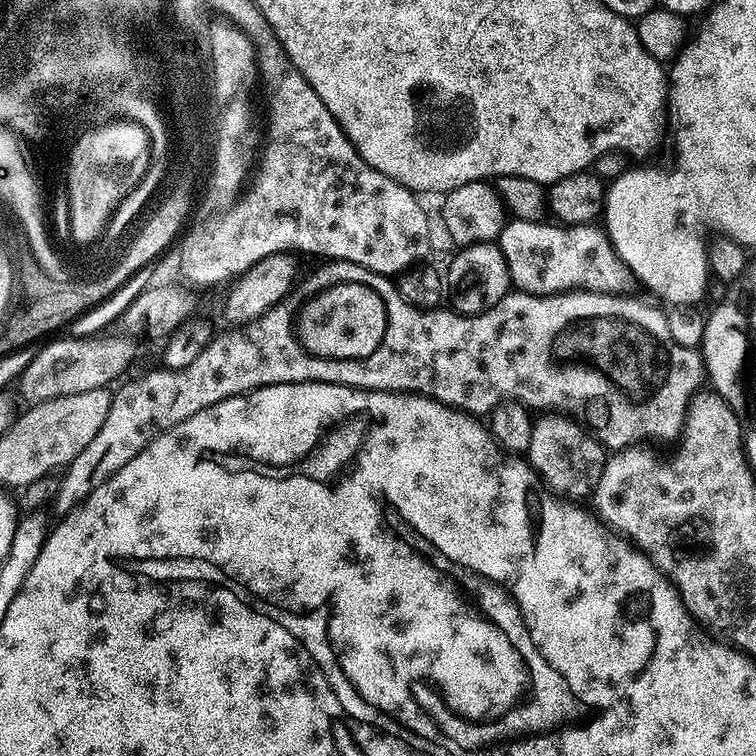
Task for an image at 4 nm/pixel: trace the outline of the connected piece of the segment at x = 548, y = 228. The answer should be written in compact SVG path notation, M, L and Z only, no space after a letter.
M509 219L500 232L499 245L506 258L512 284L521 292L549 296L557 291L569 291L588 274L599 272L600 264L620 264L618 254L608 241L603 227L595 223L561 226L539 220Z

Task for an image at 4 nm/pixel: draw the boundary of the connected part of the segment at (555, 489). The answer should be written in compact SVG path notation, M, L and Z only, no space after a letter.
M544 414L532 425L532 437L526 453L526 459L532 469L540 476L540 482L554 496L573 502L583 501L583 496L591 497L598 486L598 478L602 478L602 470L606 459L606 449L591 431L585 429L583 423L564 414Z

